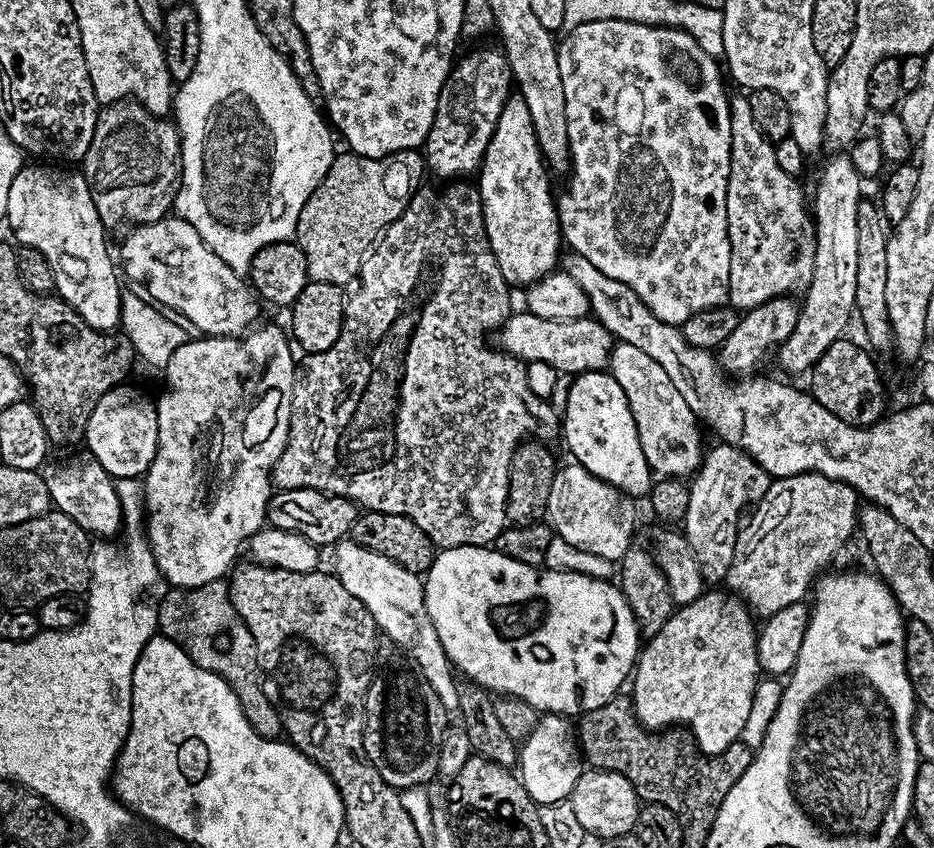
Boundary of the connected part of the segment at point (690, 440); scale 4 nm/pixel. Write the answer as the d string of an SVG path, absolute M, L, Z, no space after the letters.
M621 342L612 349L610 371L618 386L622 386L626 402L630 402L630 414L634 414L634 426L638 426L638 438L648 467L660 478L691 477L699 469L706 451L706 443L700 437L702 424L686 406L666 371L637 347Z

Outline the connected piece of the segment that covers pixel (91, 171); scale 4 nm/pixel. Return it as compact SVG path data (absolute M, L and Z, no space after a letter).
M116 100L100 109L90 150L82 161L82 171L88 179L98 218L102 218L105 229L112 230L127 220L132 226L158 222L169 215L176 202L176 189L180 187L179 131L171 119L152 115L138 100Z

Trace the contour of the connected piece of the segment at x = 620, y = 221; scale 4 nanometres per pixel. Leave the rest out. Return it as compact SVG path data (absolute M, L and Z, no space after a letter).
M620 20L590 21L578 26L563 38L565 40L559 41L556 53L558 74L562 77L566 94L567 134L572 150L570 170L571 176L573 175L568 190L557 195L557 212L563 241L571 251L586 258L607 277L630 286L662 322L681 326L699 311L721 307L727 301L730 282L730 234L726 222L726 190L730 178L732 105L730 92L724 89L726 76L717 57L708 54L688 32L660 27L658 24L642 25Z

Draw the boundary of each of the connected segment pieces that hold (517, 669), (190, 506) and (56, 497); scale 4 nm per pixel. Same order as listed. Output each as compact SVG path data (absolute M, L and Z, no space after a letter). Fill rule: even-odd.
M458 546L457 548L445 548L437 551L434 562L428 567L426 575L422 580L424 586L424 601L426 610L430 614L430 622L438 630L438 642L442 642L442 650L446 650L453 669L457 673L463 674L467 679L487 688L493 694L503 694L513 696L522 702L530 702L536 711L541 714L555 714L569 718L579 718L585 712L601 708L606 702L610 702L612 697L625 687L626 681L631 677L635 666L636 658L642 647L642 637L640 628L636 625L634 614L626 602L626 598L620 592L619 587L612 580L599 580L590 578L586 574L577 572L549 572L541 570L539 567L523 564L514 558L510 558L505 552L501 552L492 546ZM499 608L508 608L508 640L496 629L496 620L492 615Z
M268 324L265 328L259 328L257 327L241 337L204 336L203 338L196 338L200 340L188 338L184 345L178 346L178 350L173 352L173 357L169 360L166 369L168 389L161 394L160 400L158 396L158 403L156 404L158 446L142 483L146 509L146 539L152 548L161 577L171 587L193 588L194 586L202 586L206 582L225 579L229 575L230 569L237 563L236 555L242 552L242 549L248 543L248 539L258 529L265 527L268 519L268 500L272 497L274 491L272 467L278 462L278 458L286 446L288 427L290 426L294 360L292 364L293 345L290 343L285 329L283 332L276 324Z
M85 458L85 460L64 460L53 472L43 473L46 490L50 490L53 505L59 511L65 512L78 526L85 528L89 534L100 538L112 538L116 531L122 528L122 513L116 485L113 477L102 467L98 461Z

